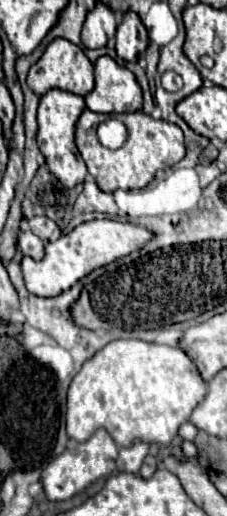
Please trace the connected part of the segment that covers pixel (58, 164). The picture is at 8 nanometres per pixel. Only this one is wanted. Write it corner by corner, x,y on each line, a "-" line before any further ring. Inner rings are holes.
61,90
47,92
41,98
39,110
37,110
39,150
45,156
51,174
55,174
61,180
61,184
65,184
67,188
75,188
87,176
87,166
75,146
75,124
77,124
83,110
85,110
85,100
81,96
73,96
71,92
61,92

